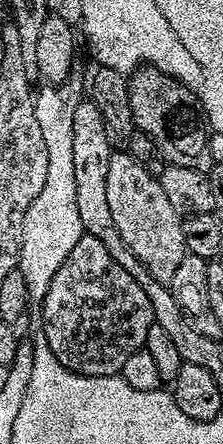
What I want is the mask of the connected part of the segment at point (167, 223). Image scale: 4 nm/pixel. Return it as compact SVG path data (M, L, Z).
M129 150L111 151L111 162L107 166L107 207L111 210L111 222L115 222L115 230L130 248L151 270L151 274L159 282L168 284L174 277L179 262L187 255L181 229L182 217L171 206L167 194L163 194L163 186L156 175L153 176L132 156Z

